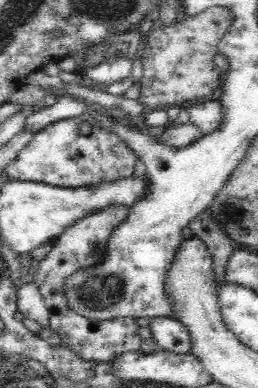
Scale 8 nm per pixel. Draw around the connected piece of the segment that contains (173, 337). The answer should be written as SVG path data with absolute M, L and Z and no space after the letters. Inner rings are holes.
M171 317L150 318L149 328L158 349L176 354L193 355L194 343L191 329L179 319Z

